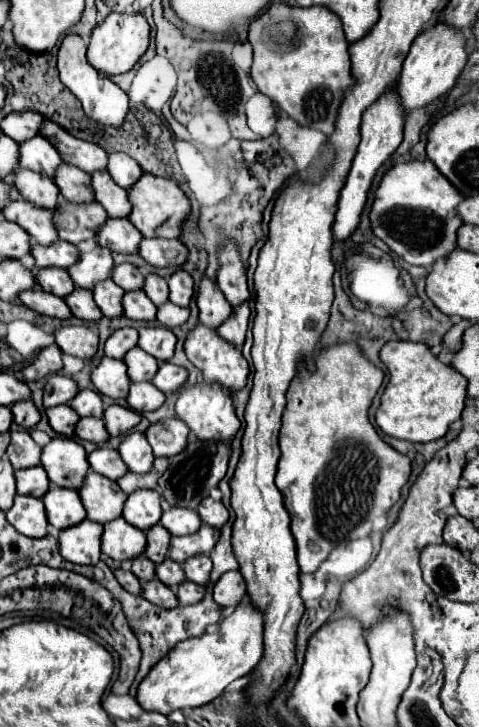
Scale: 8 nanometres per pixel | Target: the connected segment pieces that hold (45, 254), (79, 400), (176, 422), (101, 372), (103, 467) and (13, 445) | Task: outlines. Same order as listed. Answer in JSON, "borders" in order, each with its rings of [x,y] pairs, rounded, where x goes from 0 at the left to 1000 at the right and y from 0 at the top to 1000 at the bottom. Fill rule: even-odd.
{"borders":[[[[115,331],[106,337],[81,337],[73,334],[65,340],[65,351],[73,354],[77,365],[119,365],[119,367],[132,367],[140,370],[144,365],[152,365],[161,356],[165,356],[165,345],[152,334],[140,334],[140,331]]],[[[169,535],[148,552],[144,552],[148,563],[169,571],[169,574],[211,574],[215,571],[215,554],[211,554],[211,546],[190,538],[190,535]]],[[[353,574],[319,582],[303,598],[324,629],[361,629],[361,623],[378,623],[390,612],[395,587],[378,576]]],[[[211,491],[207,502],[190,513],[190,524],[211,543],[232,549],[261,549],[273,521],[265,519],[265,505],[253,494]]],[[[203,615],[198,620],[190,620],[182,626],[182,634],[194,648],[203,648],[236,662],[248,659],[265,648],[265,640],[257,640],[257,631],[248,629],[248,623],[240,623],[240,618],[232,618],[232,615]]],[[[52,590],[23,593],[23,609],[15,615],[15,626],[31,645],[81,640],[81,623],[86,623],[86,615],[65,604],[61,593]]]]}

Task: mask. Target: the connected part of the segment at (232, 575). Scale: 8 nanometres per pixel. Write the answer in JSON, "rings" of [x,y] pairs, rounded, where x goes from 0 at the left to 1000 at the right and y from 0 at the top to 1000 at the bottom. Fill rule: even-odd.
{"rings":[[[474,785],[445,807],[445,827],[466,838],[486,838],[516,816],[503,785]]]}

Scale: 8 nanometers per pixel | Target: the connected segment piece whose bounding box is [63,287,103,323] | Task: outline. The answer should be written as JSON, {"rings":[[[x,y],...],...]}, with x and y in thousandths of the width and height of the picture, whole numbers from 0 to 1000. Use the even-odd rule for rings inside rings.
{"rings":[[[152,398],[140,409],[132,409],[140,422],[148,425],[148,431],[161,436],[161,439],[173,439],[173,442],[207,442],[215,436],[215,431],[207,431],[207,422],[198,420],[194,409],[190,409],[190,400],[182,398]]]}

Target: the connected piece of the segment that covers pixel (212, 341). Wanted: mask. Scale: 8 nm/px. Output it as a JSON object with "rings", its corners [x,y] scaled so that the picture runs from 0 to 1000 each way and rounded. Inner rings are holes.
{"rings":[[[411,444],[407,453],[386,466],[386,486],[390,486],[390,494],[415,510],[424,510],[428,524],[453,524],[466,532],[474,532],[478,538],[495,538],[495,535],[511,532],[511,524],[520,519],[520,505],[516,505],[516,497],[507,491],[507,486],[491,475],[461,466],[449,453],[424,450],[420,444]]]}

